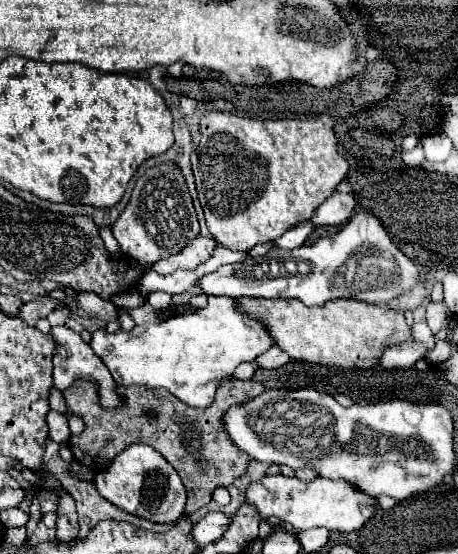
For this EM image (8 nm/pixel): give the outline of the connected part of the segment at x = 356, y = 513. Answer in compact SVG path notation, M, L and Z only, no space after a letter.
M282 474L276 476L264 476L262 480L252 482L246 488L246 504L252 504L262 520L268 520L270 516L276 516L278 520L290 524L294 530L310 530L316 526L326 526L328 530L340 530L340 532L352 532L358 530L370 520L370 514L378 508L376 500L372 496L366 496L344 480L326 480L316 478L312 482L302 482L298 478L288 478Z

